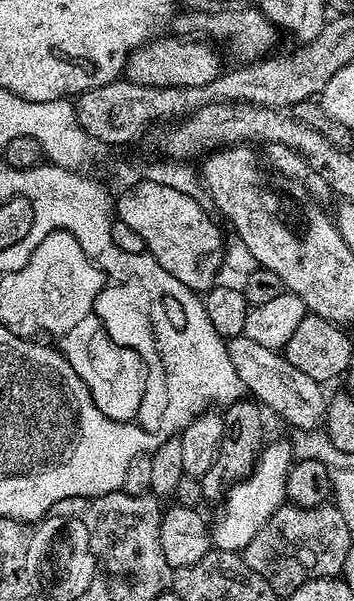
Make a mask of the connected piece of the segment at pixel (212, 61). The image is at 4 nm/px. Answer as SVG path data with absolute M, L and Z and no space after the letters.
M162 35L150 40L143 47L136 48L125 63L124 79L131 83L139 83L141 86L197 87L206 86L221 76L223 65L217 57L218 49L212 43L200 44L197 41L200 39L197 38L180 38L178 35L172 35Z

